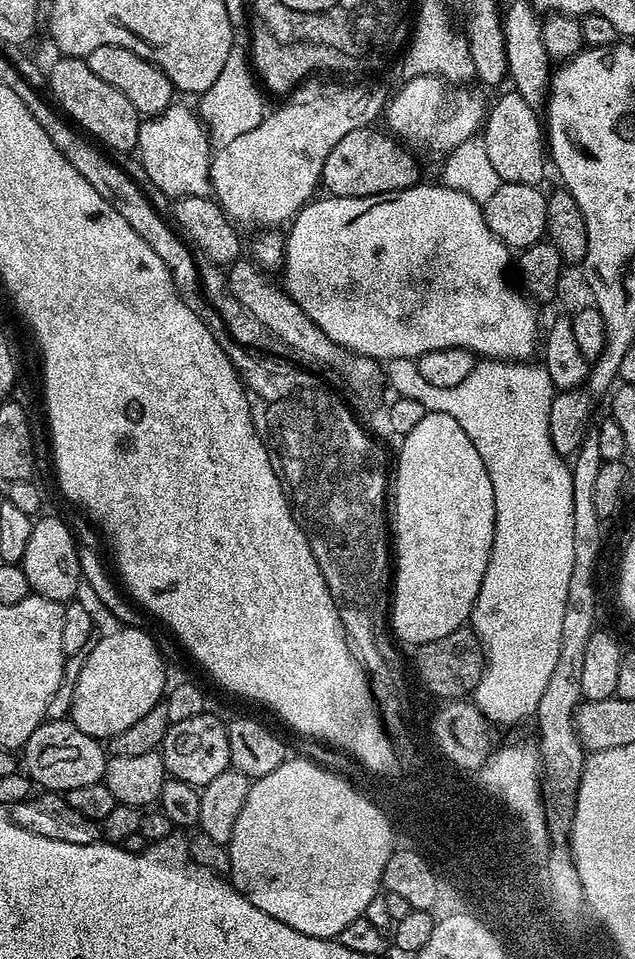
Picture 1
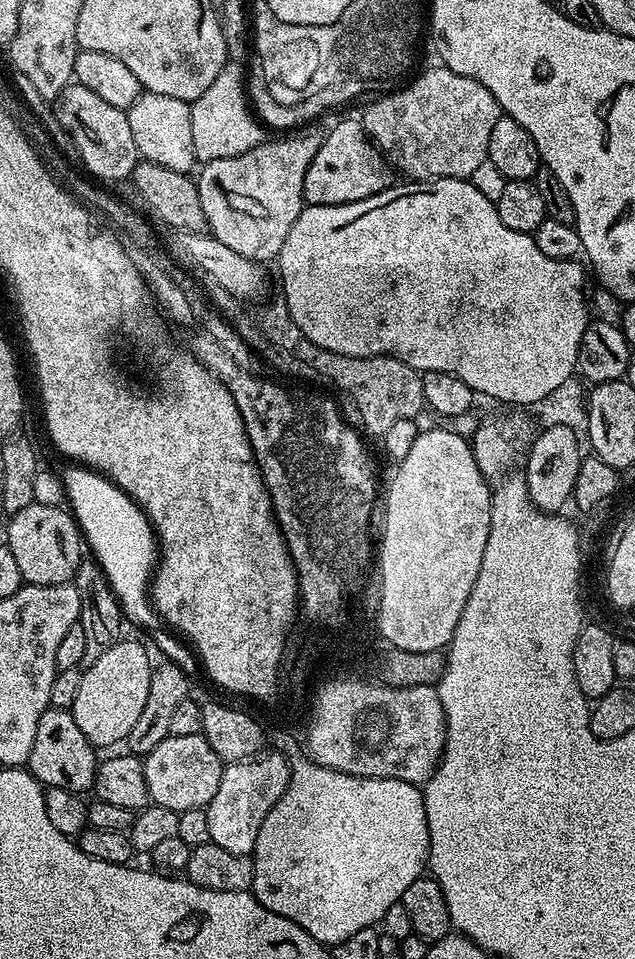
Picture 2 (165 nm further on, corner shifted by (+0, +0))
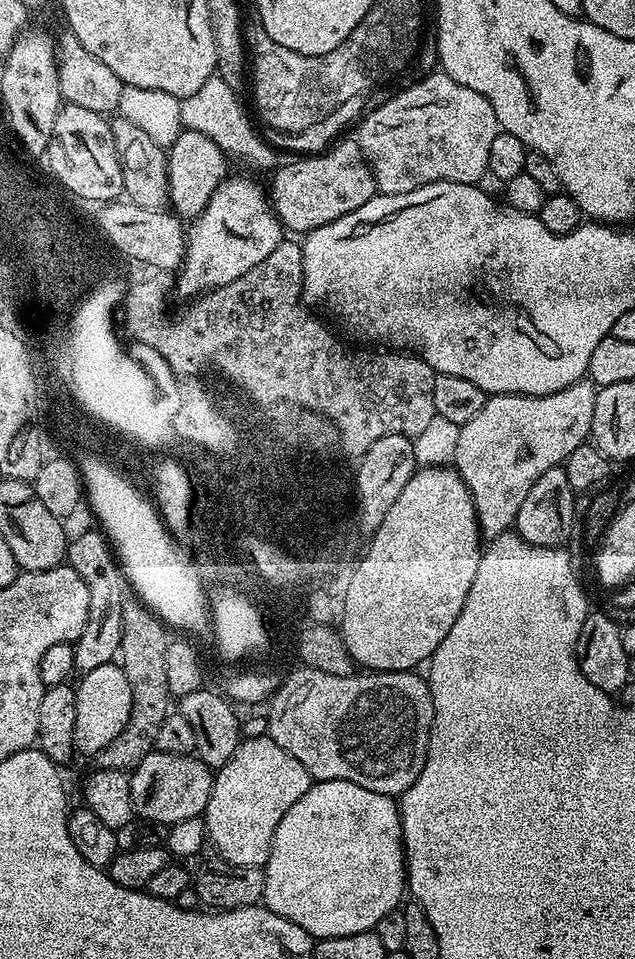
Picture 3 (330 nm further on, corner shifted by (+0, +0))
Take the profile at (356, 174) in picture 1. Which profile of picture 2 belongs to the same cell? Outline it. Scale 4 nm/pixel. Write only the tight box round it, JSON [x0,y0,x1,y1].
[304,119,394,204]

